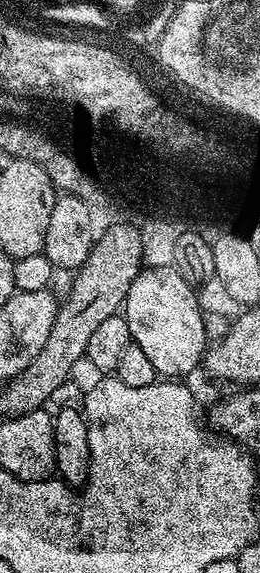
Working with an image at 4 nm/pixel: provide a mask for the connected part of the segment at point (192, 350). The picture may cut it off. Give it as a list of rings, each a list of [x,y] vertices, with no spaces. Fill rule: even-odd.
[[[173,266],[150,267],[138,272],[136,281],[128,289],[124,304],[124,314],[128,321],[130,338],[144,349],[144,354],[152,361],[162,377],[186,377],[199,370],[203,355],[208,348],[204,333],[204,307],[194,296],[195,288]]]

